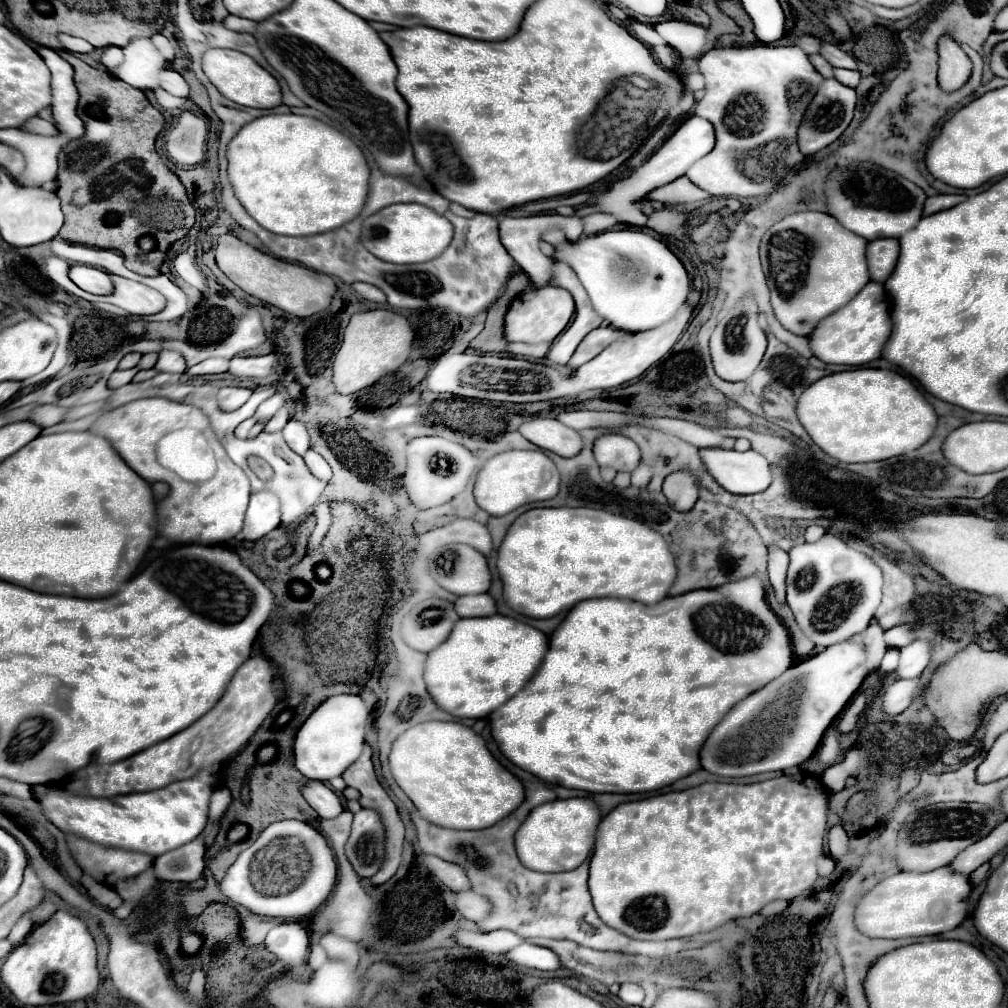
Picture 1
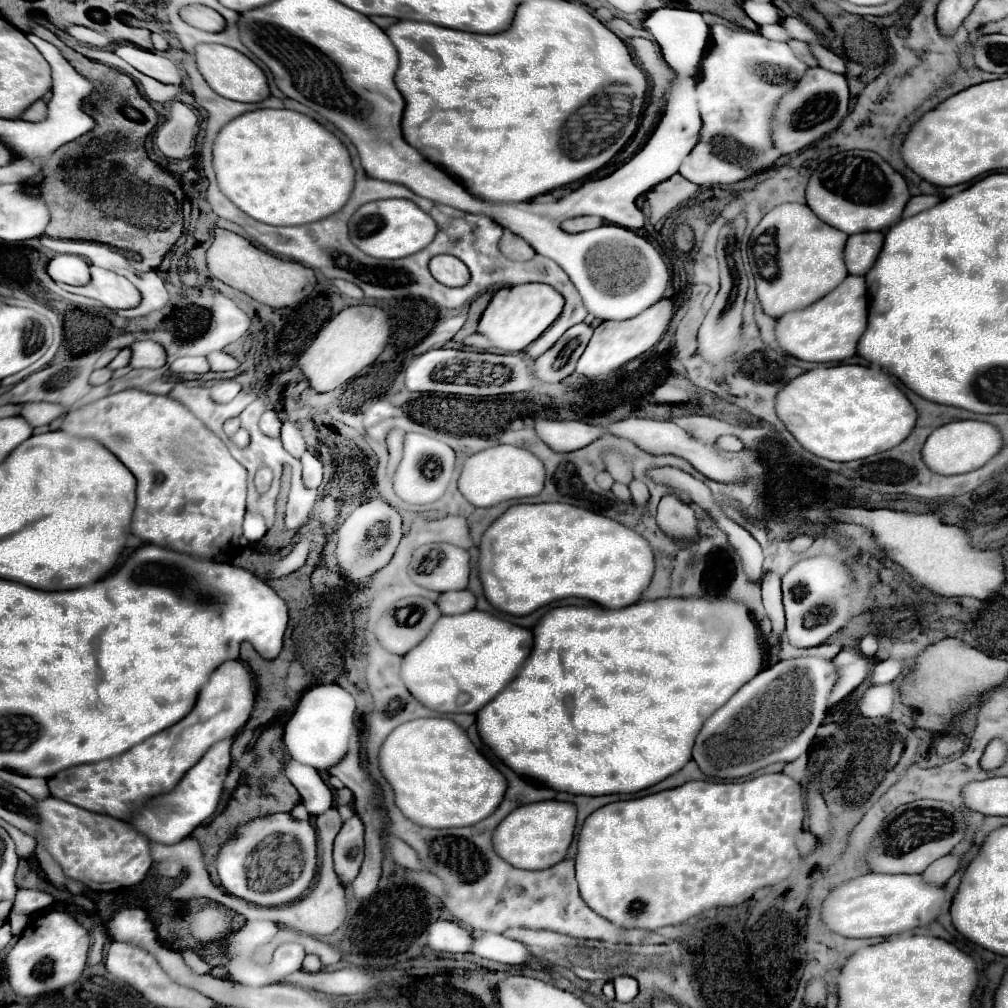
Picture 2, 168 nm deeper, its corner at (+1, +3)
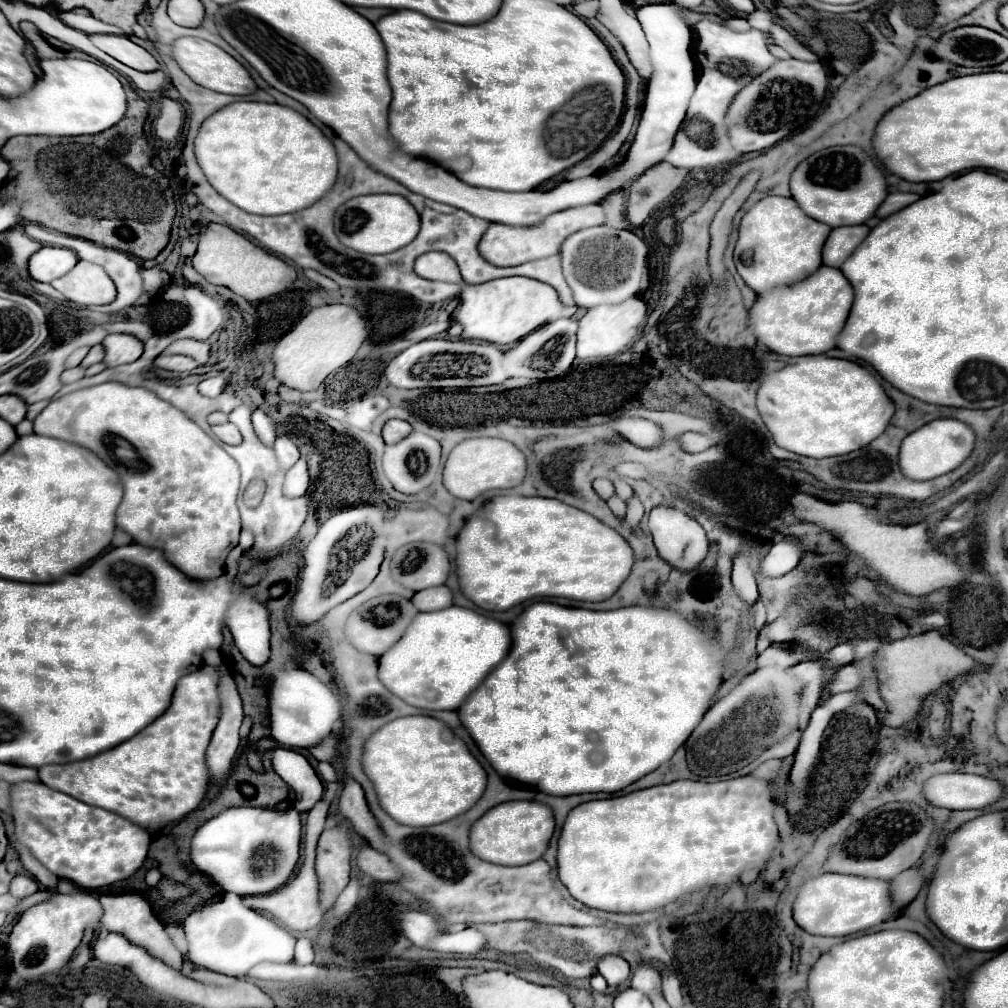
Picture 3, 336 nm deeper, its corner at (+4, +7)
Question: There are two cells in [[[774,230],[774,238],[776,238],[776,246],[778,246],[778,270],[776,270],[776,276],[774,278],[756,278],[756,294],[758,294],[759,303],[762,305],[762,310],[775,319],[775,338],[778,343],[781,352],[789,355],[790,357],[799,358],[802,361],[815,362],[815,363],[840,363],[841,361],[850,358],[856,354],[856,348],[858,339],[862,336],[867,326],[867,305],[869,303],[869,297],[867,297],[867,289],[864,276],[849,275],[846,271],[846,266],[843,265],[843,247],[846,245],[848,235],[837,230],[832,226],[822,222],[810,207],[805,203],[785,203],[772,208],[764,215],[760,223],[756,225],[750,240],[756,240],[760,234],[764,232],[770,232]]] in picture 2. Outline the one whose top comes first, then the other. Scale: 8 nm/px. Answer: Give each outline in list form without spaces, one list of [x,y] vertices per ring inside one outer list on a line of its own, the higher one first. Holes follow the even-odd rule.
[[[785,203],[767,211],[754,228],[750,240],[756,240],[770,230],[774,230],[778,246],[778,270],[774,278],[756,278],[755,284],[762,310],[772,319],[813,305],[849,275],[843,265],[843,247],[848,235],[822,222],[807,204]]]
[[[848,275],[842,282],[835,286],[834,290],[828,292],[813,303],[802,309],[791,310],[778,318],[775,318],[775,338],[781,352],[790,357],[799,358],[802,361],[815,363],[840,363],[856,354],[858,339],[862,336],[867,326],[867,289],[864,276]]]

